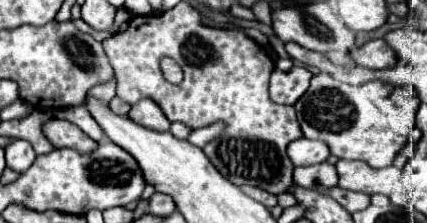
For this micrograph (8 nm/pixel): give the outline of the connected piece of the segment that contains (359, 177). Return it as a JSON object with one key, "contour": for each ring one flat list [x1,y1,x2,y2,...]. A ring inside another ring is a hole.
{"contour":[[340,159,336,163,340,181,338,185,342,189,350,191,362,191,368,195,382,193,382,195,392,195,400,183,402,171,394,165,384,167,384,169,374,169,364,161,348,161]]}

